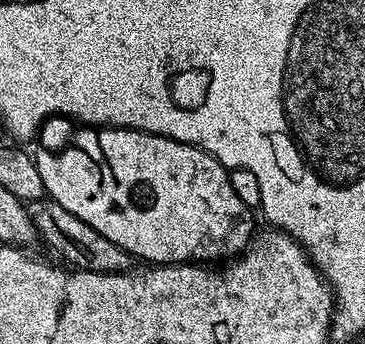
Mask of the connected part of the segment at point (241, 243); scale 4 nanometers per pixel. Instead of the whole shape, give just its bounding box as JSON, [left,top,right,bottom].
[35,127,255,265]

